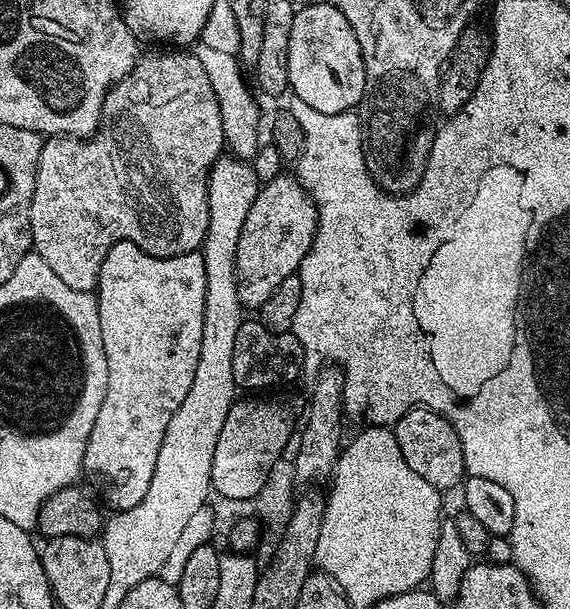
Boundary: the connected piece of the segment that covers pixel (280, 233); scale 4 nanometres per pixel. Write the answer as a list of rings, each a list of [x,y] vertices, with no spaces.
[[[282,173],[277,174],[258,189],[255,204],[251,204],[251,212],[247,212],[247,220],[243,220],[243,232],[239,236],[239,248],[235,252],[235,272],[237,273],[237,291],[242,307],[259,308],[287,280],[287,276],[298,273],[301,262],[311,248],[309,238],[313,232],[313,209],[308,199],[293,182],[286,181]]]

